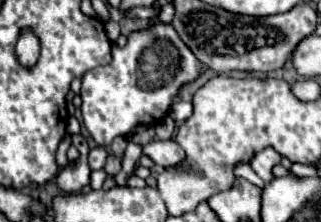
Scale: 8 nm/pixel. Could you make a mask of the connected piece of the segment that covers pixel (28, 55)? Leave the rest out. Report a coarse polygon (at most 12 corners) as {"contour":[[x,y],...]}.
{"contour":[[29,29],[17,41],[17,57],[25,67],[35,65],[39,41]]}

